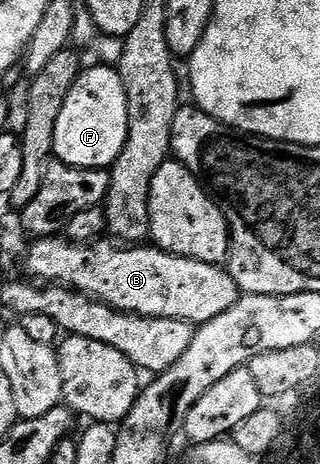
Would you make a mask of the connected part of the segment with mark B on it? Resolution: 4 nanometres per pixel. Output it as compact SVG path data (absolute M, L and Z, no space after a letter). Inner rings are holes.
M61 235L43 237L32 244L25 253L25 269L30 278L76 289L124 313L183 319L196 327L215 319L215 315L223 315L239 296L228 268L208 265L190 257L176 257L156 247L118 247L109 239L79 245Z

